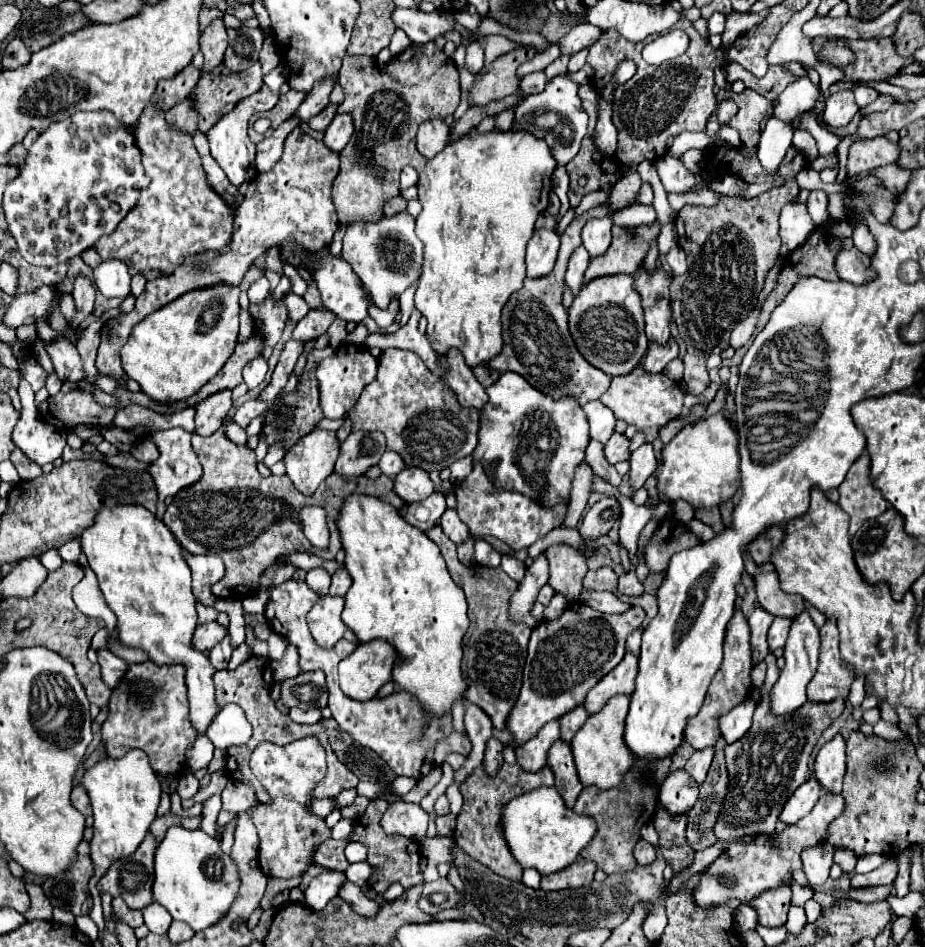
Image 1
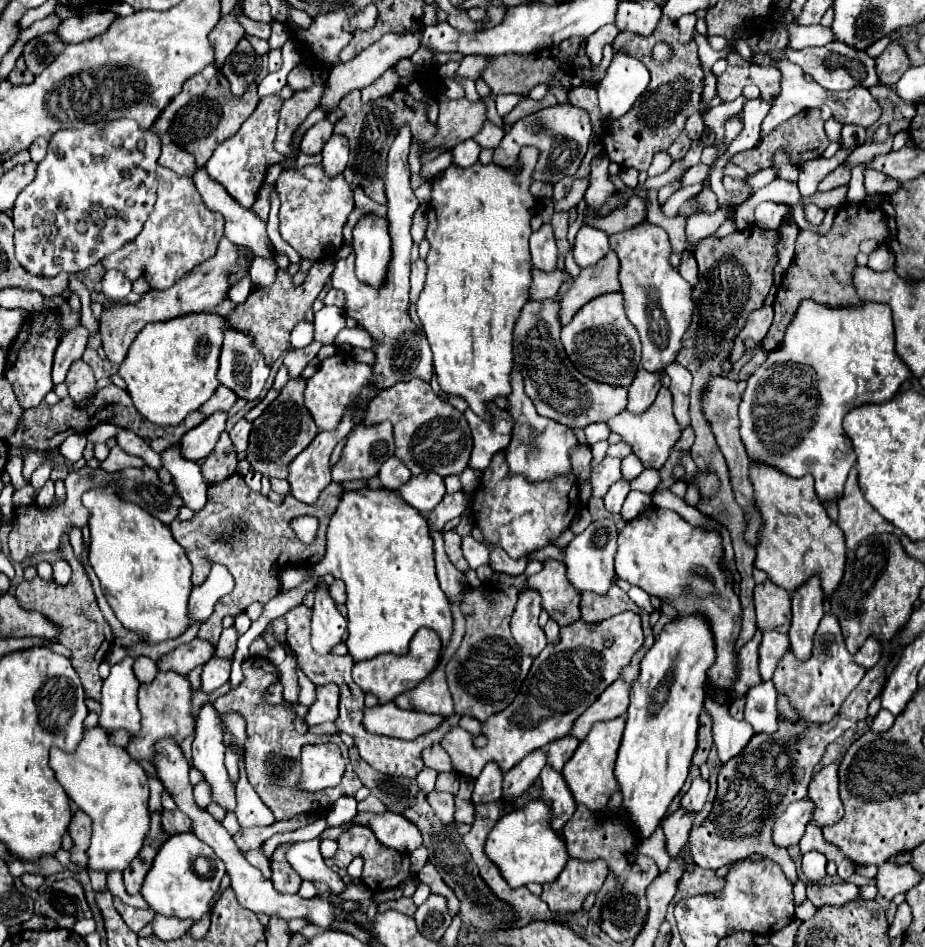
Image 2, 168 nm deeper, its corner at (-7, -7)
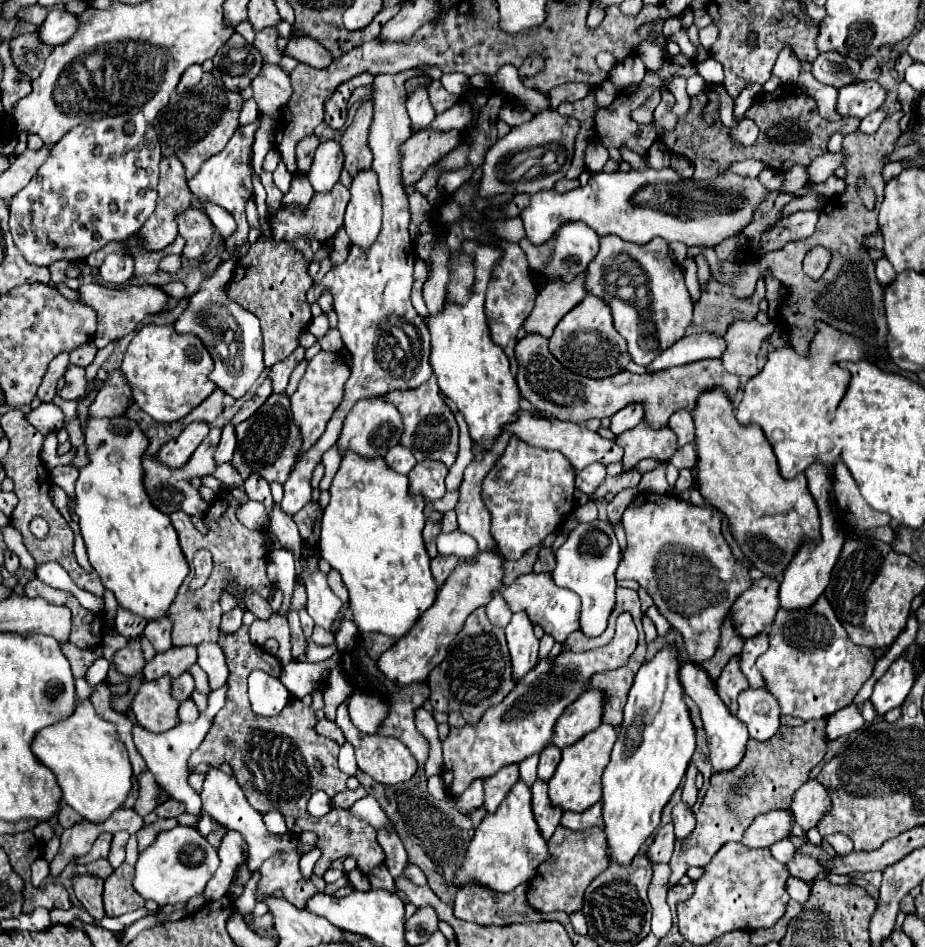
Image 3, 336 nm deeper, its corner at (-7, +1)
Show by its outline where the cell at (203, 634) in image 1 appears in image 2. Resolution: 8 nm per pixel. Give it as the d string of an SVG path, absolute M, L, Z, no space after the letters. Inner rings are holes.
M194 638L192 642L164 654L158 662L158 670L174 670L178 674L188 674L196 666L204 666L214 656L214 650L216 646L208 644L208 640Z

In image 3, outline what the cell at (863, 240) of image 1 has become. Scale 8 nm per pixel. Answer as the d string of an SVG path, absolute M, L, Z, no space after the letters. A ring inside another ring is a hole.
M882 258L882 260L876 262L876 276L878 276L878 280L880 280L880 284L882 284L884 288L886 288L888 284L892 284L892 280L896 278L896 272L894 272L892 264L890 264L886 258Z

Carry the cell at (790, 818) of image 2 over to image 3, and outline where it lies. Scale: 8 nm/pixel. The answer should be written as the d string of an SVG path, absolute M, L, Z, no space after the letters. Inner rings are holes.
M774 810L762 816L756 816L752 824L746 828L740 844L748 850L752 848L768 848L776 840L790 836L792 814L788 810Z

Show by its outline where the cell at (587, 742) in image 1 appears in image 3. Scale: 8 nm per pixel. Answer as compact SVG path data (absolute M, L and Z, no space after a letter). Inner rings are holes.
M600 724L600 728L596 728L594 732L586 734L576 744L564 748L562 750L562 760L560 760L560 764L558 764L552 780L548 782L550 804L558 806L562 812L566 812L566 810L584 812L590 806L594 806L596 802L600 802L600 798L602 798L600 776L602 776L604 768L608 766L614 742L616 742L616 730L614 730L614 726Z

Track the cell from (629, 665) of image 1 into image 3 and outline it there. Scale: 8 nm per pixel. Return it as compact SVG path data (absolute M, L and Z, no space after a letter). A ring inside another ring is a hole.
M592 688L556 720L556 732L552 734L550 744L556 744L558 748L566 748L576 744L576 740L584 738L588 732L596 730L602 724L602 704L604 704L604 694L594 692Z

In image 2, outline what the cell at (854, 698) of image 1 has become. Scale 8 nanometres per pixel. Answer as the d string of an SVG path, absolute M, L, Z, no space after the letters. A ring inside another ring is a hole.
M869 637L857 653L853 655L853 659L856 663L868 670L880 660L882 649L882 643L874 637Z

